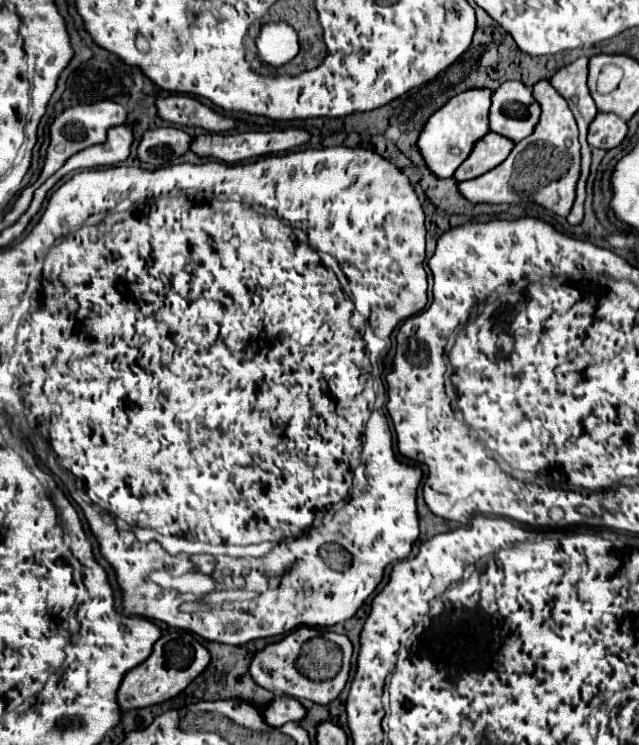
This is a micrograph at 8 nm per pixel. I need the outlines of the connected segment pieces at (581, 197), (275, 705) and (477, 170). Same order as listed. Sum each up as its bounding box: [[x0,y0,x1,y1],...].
[[567,185,585,225],[263,695,307,727],[453,133,513,181]]

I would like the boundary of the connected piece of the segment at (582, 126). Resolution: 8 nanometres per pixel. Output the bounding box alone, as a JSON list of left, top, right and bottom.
[551,57,597,143]

